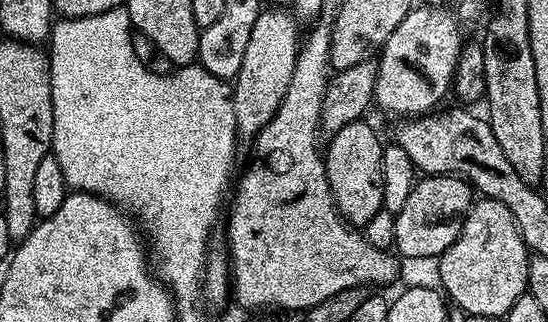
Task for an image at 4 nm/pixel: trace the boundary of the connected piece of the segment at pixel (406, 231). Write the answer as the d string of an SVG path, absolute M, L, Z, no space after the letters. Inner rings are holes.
M425 176L415 182L407 204L395 216L395 252L401 258L437 258L454 243L462 231L462 223L473 206L474 193L469 183L458 176Z

